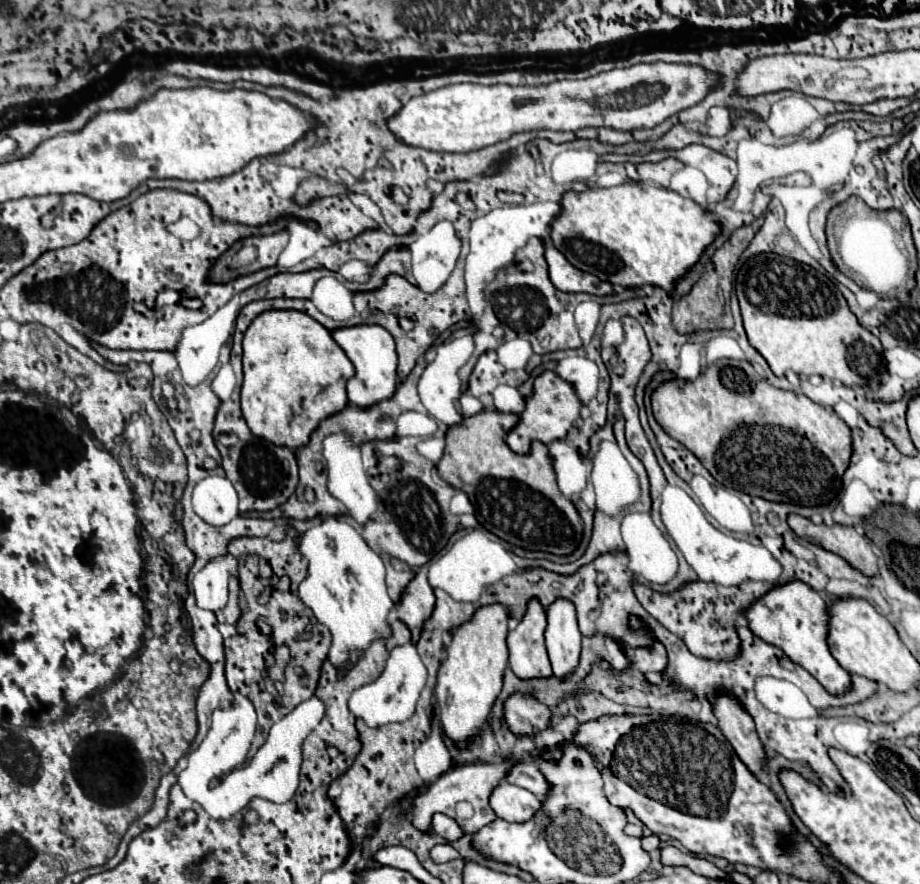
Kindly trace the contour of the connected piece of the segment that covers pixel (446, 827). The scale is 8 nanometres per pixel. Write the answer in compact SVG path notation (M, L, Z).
M434 814L432 828L434 828L434 832L438 836L442 836L448 842L454 842L454 840L458 840L464 834L462 828L456 824L456 820L450 818L450 816L446 816L446 814Z

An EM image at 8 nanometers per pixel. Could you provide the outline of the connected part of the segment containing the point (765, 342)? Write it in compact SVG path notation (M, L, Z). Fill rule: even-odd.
M772 252L754 254L738 270L736 296L748 340L776 376L792 370L828 376L846 386L870 386L882 380L886 360L880 340L860 326L836 284L816 268ZM854 346L856 358L848 358Z

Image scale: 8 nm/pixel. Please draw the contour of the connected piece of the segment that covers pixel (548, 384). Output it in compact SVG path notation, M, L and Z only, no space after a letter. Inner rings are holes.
M542 372L534 380L534 394L530 398L526 398L526 406L520 414L520 422L508 432L506 444L518 454L526 454L530 450L532 440L540 440L540 442L548 444L552 440L564 438L566 432L572 428L572 424L578 418L580 418L580 400L578 400L574 388L566 380L562 380L558 374Z

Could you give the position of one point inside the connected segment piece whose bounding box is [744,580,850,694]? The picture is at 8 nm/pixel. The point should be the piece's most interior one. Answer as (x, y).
(792, 616)

